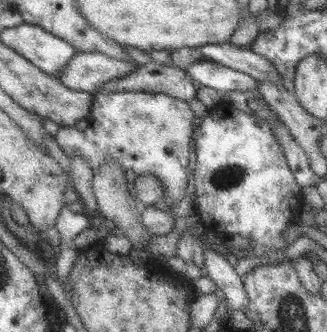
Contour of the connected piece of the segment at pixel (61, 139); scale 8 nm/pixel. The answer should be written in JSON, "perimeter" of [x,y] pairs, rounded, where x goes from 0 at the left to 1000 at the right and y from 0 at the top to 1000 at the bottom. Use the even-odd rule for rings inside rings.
{"perimeter":[[[376,277],[355,283],[297,283],[284,292],[281,337],[266,352],[272,377],[260,389],[235,380],[190,380],[165,419],[199,467],[245,467],[272,506],[297,524],[303,500],[315,500],[327,479],[346,479],[382,515],[413,518],[422,530],[471,530],[498,554],[505,581],[489,620],[520,639],[520,630],[566,599],[581,515],[575,509],[578,467],[584,467],[584,419],[593,407],[593,337],[578,307],[517,292],[505,280]]]}

